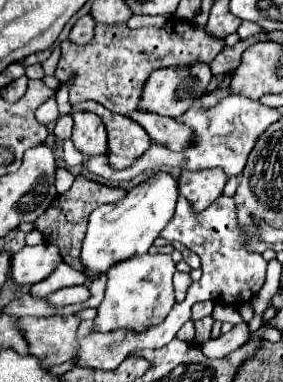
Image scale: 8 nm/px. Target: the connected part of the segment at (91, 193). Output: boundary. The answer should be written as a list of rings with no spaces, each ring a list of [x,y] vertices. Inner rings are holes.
[[[77,176],[73,186],[57,196],[51,206],[45,210],[45,214],[35,222],[35,230],[39,230],[45,238],[45,242],[49,244],[55,244],[61,252],[61,258],[63,262],[67,262],[71,268],[75,270],[81,270],[81,262],[79,262],[79,250],[81,250],[81,242],[83,242],[83,234],[87,230],[87,218],[89,214],[101,206],[101,204],[109,204],[109,202],[119,202],[121,198],[125,196],[123,190],[117,190],[117,188],[109,188],[109,186],[101,186],[97,182],[91,182],[83,176]]]

